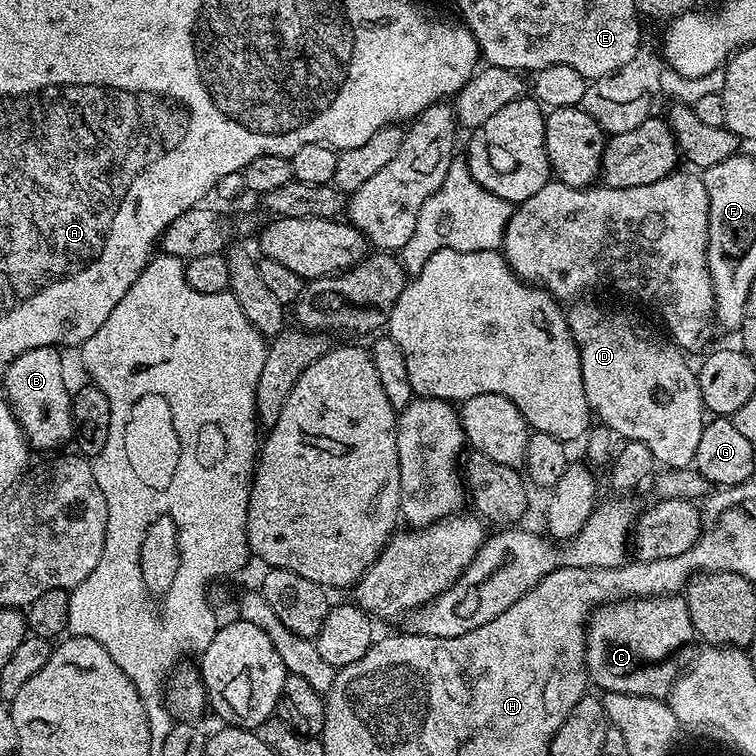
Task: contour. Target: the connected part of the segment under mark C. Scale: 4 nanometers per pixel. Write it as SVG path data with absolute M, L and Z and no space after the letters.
M683 595L650 596L647 598L625 598L601 604L588 617L584 634L584 667L588 670L588 679L604 692L621 692L639 696L667 697L676 685L682 668L672 664L672 655L694 640L690 610Z

